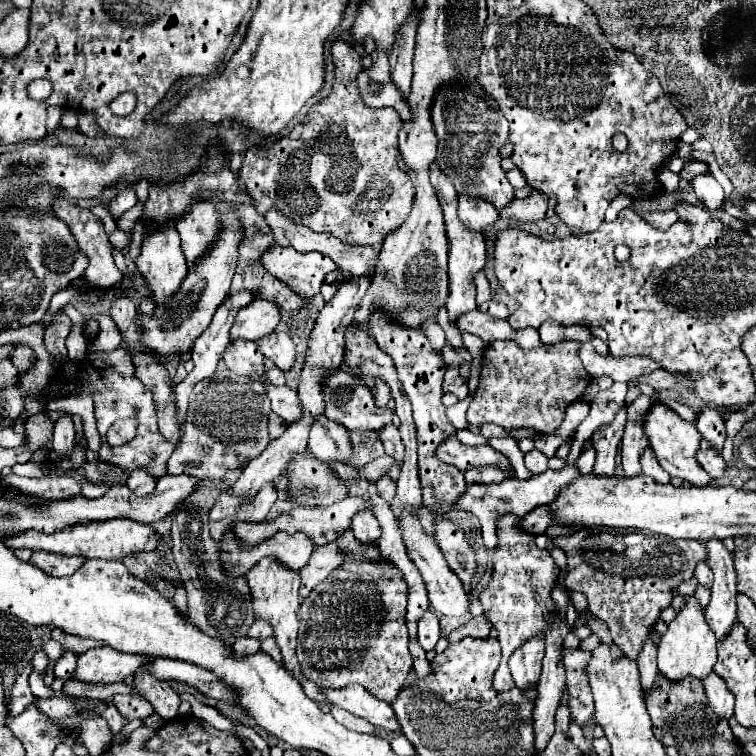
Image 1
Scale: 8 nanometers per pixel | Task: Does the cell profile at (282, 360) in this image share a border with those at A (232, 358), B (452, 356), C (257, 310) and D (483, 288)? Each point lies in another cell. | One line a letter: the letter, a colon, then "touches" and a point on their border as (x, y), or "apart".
A: touches (260, 350)
B: apart
C: touches (265, 335)
D: apart

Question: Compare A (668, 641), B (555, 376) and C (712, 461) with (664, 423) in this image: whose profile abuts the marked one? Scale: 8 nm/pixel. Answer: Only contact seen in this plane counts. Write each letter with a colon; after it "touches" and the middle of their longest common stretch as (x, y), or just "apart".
A: apart
B: apart
C: touches (701, 466)

